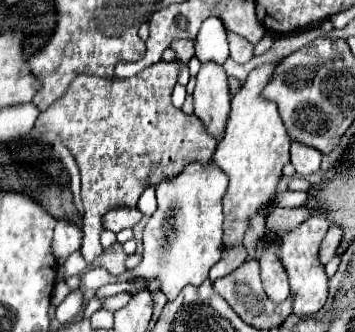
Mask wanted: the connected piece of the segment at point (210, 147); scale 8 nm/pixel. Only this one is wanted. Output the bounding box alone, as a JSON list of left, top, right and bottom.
[35,39,215,265]

